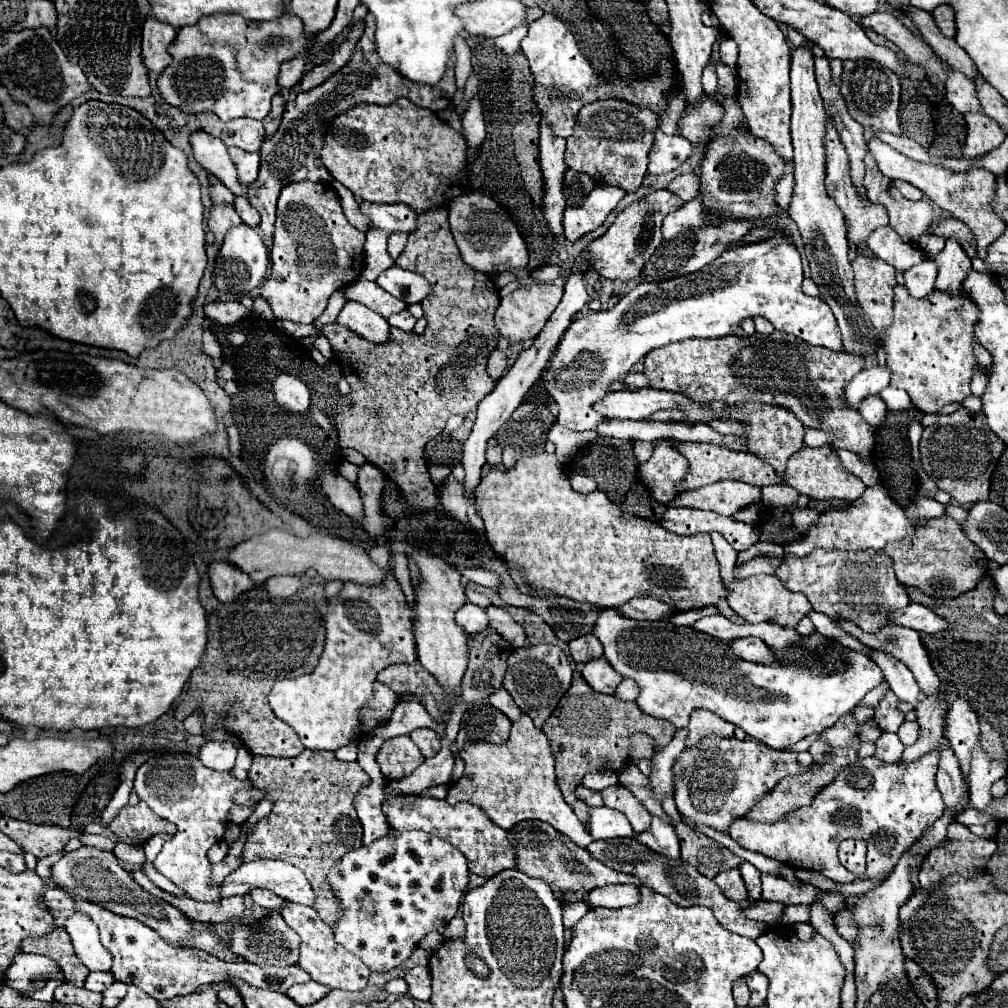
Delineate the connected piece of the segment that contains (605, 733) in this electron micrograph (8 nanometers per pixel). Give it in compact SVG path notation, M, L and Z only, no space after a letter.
M574 670L572 686L562 696L562 702L558 702L556 710L548 718L542 732L548 736L550 750L556 758L558 788L562 790L564 800L570 804L578 820L588 830L590 806L584 800L576 798L574 794L582 778L588 772L620 772L622 768L626 768L630 760L630 734L634 732L648 734L656 744L656 752L660 752L674 738L676 728L668 720L660 720L644 714L636 702L622 702L614 696L604 696L594 692L582 678L580 670Z

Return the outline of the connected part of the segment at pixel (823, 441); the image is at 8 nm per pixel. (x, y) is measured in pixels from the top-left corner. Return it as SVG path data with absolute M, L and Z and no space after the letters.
M806 428L804 446L820 448L820 446L830 446L830 442L832 442L832 434L830 434L830 432L824 432L824 430L810 430L810 428Z

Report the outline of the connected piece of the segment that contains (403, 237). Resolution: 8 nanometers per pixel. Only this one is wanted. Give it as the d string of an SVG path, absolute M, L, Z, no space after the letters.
M396 232L396 234L392 234L392 236L388 238L388 252L390 252L390 256L392 256L394 260L402 254L406 242L408 242L408 234L406 234L406 232Z

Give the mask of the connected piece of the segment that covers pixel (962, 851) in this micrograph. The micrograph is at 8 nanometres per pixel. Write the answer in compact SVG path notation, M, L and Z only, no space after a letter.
M952 822L948 826L946 832L946 842L942 846L934 846L928 856L922 862L922 870L920 870L920 886L922 888L932 888L936 890L942 882L942 878L950 876L950 874L962 874L962 876L978 876L982 872L986 872L986 862L990 860L990 856L996 850L996 842L994 840L986 840L986 838L978 838L974 836L968 826Z

